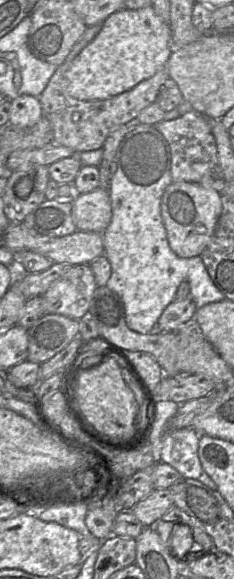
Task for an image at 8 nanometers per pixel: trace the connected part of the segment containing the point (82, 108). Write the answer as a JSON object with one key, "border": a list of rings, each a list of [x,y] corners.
{"border":[[[103,23],[88,26],[74,44],[65,61],[59,65],[51,76],[47,86],[38,97],[42,115],[46,117],[54,132],[54,142],[72,149],[76,155],[81,152],[102,148],[106,137],[118,127],[130,122],[147,106],[156,102],[159,90],[169,78],[167,68],[159,70],[154,76],[141,81],[132,89],[105,100],[82,101],[71,97],[66,91],[65,73],[72,61],[88,45],[101,30]]]}

